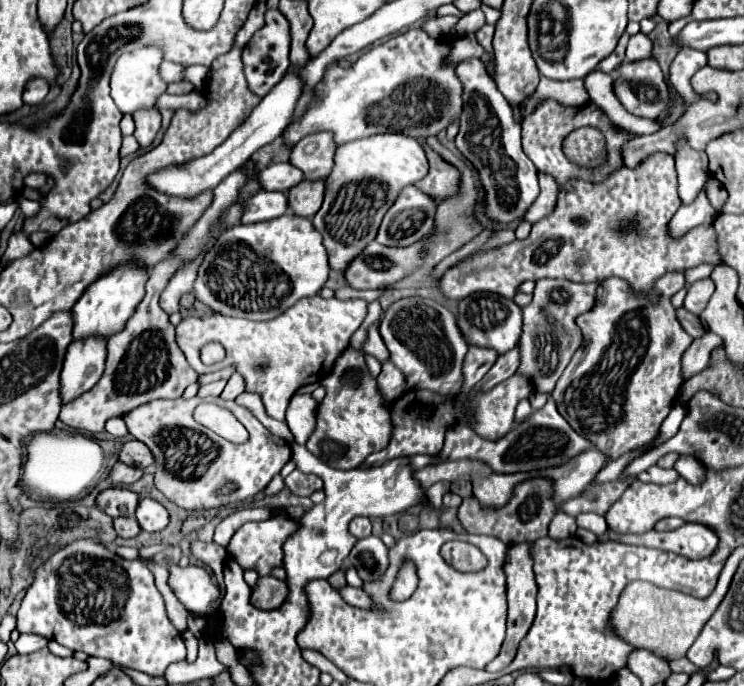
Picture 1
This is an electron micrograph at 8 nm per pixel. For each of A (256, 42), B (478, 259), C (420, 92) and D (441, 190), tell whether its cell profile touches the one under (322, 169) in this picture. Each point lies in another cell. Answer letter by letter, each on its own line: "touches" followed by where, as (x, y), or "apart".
A: apart
B: apart
C: touches (318, 131)
D: apart

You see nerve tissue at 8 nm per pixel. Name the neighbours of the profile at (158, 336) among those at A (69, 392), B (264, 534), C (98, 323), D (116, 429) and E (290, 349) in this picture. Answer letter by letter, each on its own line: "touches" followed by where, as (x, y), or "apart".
A: touches (97, 381)
B: apart
C: touches (135, 309)
D: touches (110, 418)
E: touches (184, 354)

